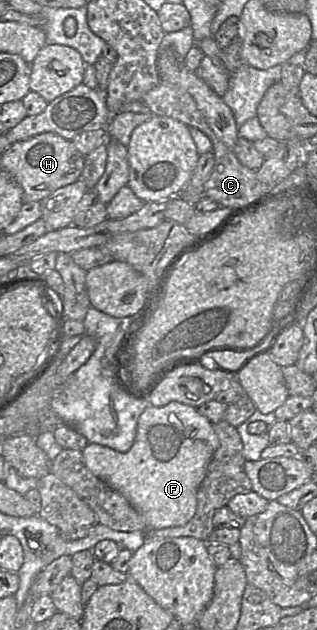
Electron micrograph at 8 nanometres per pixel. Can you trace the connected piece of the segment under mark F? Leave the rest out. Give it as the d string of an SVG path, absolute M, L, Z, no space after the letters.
M173 401L163 407L148 405L138 419L136 437L129 451L120 453L88 443L82 455L89 471L124 496L141 516L148 530L158 530L183 526L193 518L197 507L197 491L218 447L219 439L209 419L201 415L197 408Z

